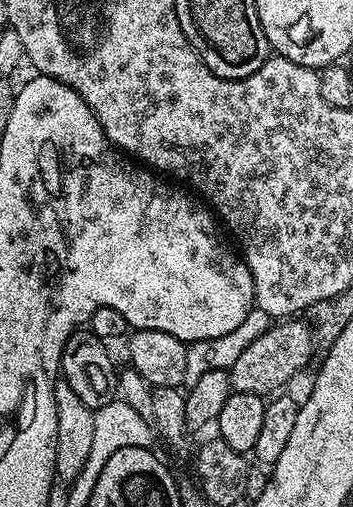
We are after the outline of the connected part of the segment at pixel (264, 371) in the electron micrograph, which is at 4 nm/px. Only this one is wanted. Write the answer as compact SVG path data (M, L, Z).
M290 317L275 322L265 333L258 335L256 341L252 341L248 349L240 353L240 357L236 357L234 366L229 368L230 385L234 391L263 397L273 396L285 388L282 386L293 375L300 374L309 365L314 355L314 335L309 325L300 320L298 317Z

